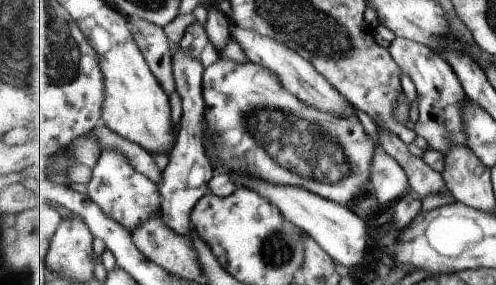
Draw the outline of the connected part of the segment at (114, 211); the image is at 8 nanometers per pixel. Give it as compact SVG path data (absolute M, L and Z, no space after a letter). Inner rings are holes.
M119 150L102 152L99 164L92 170L92 179L88 183L87 196L93 199L107 216L117 220L129 232L135 232L145 222L159 216L162 207L160 186L133 168L129 158Z

